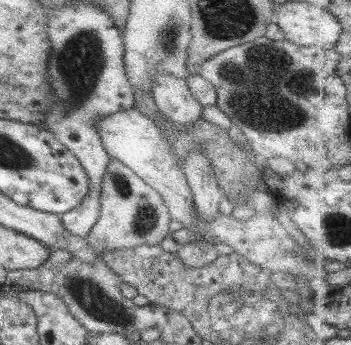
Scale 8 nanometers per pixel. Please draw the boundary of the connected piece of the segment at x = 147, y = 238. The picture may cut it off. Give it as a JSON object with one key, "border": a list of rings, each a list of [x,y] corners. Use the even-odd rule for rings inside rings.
{"border":[[[109,161],[99,189],[100,215],[96,225],[85,235],[87,244],[95,254],[101,255],[107,248],[117,250],[159,244],[165,236],[170,235],[168,225],[171,219],[159,193],[121,162]]]}

